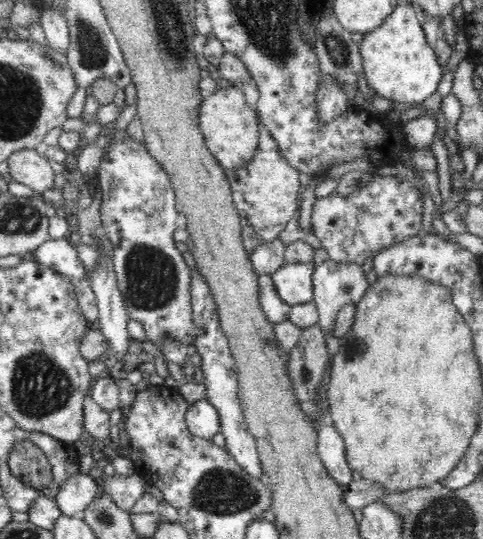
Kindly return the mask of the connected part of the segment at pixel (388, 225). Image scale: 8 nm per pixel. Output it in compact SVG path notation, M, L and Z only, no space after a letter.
M374 173L374 180L362 190L356 190L348 196L340 196L334 191L327 197L316 198L311 215L312 227L309 232L319 238L330 260L337 263L371 264L372 258L381 250L397 245L408 237L423 233L422 198L423 195L417 191L416 187L410 185L410 181L404 175L383 176Z

